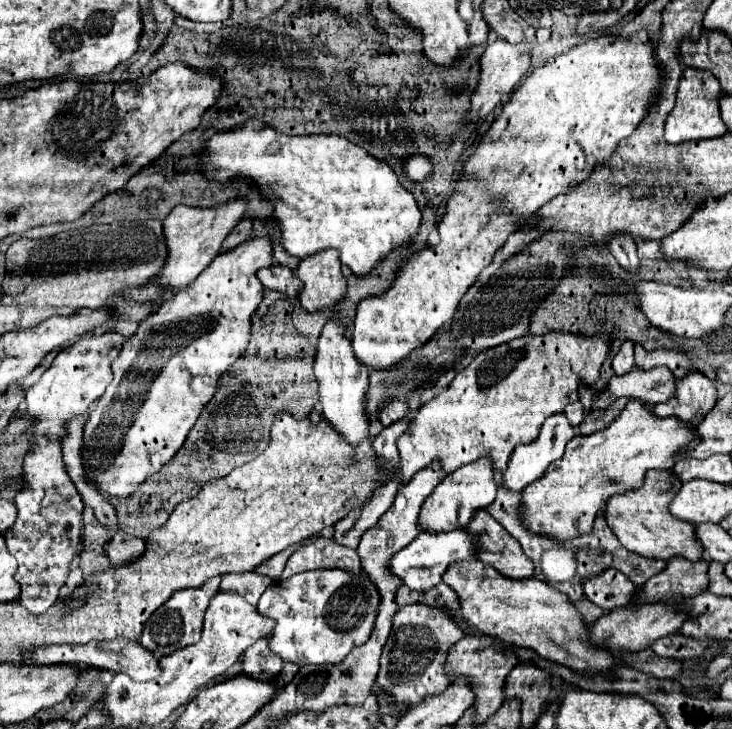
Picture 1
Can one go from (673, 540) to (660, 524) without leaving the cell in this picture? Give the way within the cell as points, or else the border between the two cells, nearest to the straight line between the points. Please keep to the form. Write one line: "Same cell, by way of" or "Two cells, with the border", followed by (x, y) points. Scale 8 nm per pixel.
Same cell, by way of (660, 532)

